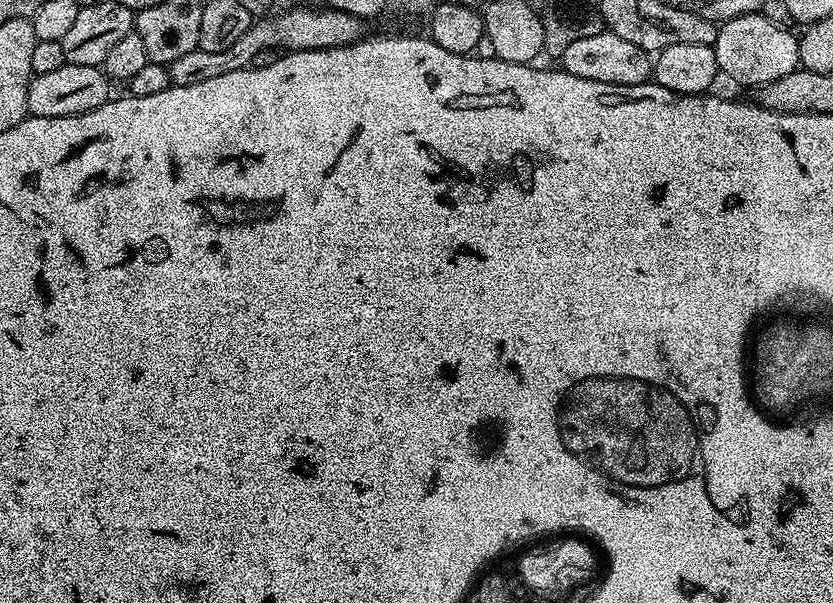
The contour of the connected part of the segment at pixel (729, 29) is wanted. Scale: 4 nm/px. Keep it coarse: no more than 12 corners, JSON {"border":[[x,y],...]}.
{"border":[[753,14],[719,25],[720,72],[759,86],[800,67],[797,33]]}

